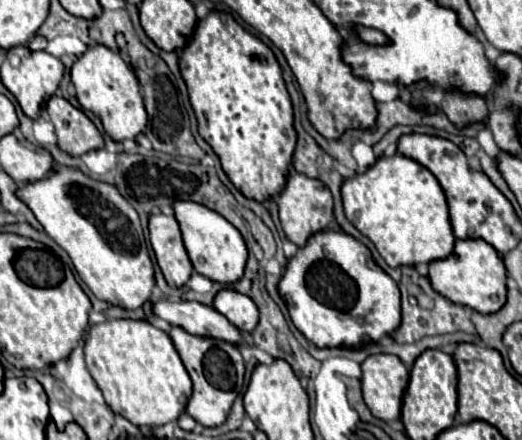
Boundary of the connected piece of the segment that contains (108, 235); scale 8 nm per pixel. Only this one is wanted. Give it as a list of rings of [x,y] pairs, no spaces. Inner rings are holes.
[[[59,167],[47,179],[19,187],[17,195],[31,207],[47,235],[67,251],[79,277],[101,301],[121,309],[139,309],[151,299],[155,271],[137,211],[113,185],[89,179],[79,169]]]

